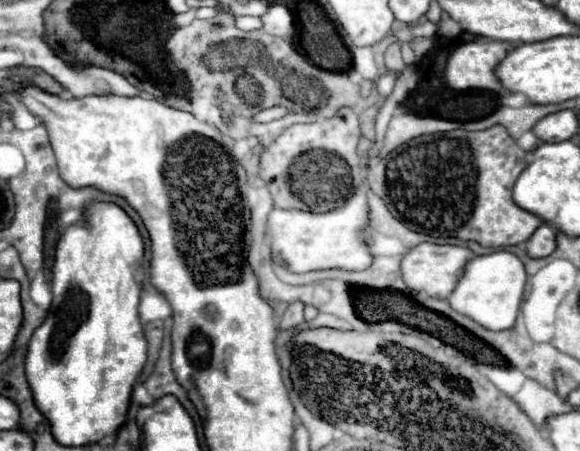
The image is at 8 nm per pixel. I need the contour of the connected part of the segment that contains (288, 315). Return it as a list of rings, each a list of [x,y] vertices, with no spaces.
[[[301,301],[289,303],[289,307],[287,307],[285,315],[283,315],[281,327],[283,327],[283,329],[289,329],[289,327],[293,327],[293,325],[301,323],[301,321],[303,321],[303,307],[305,307],[305,305],[303,305]]]

